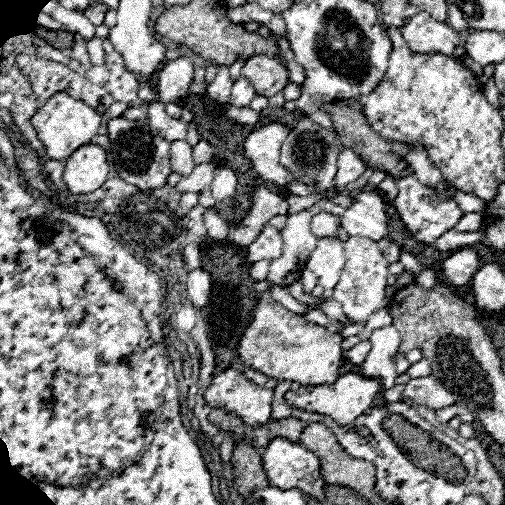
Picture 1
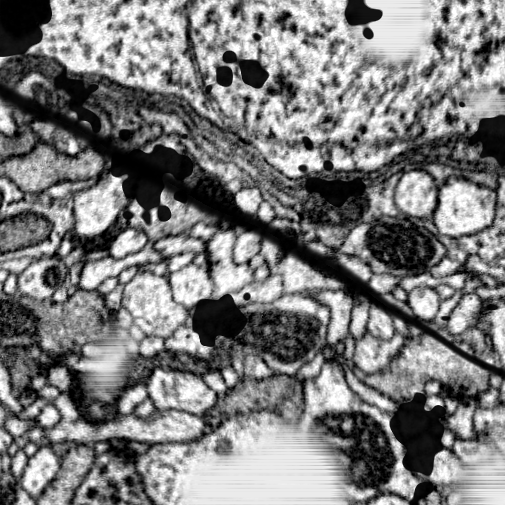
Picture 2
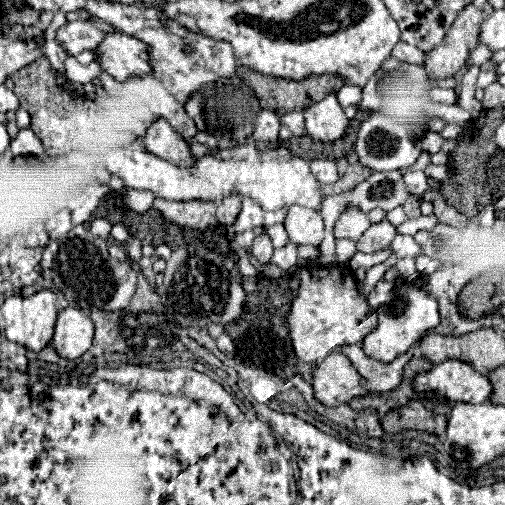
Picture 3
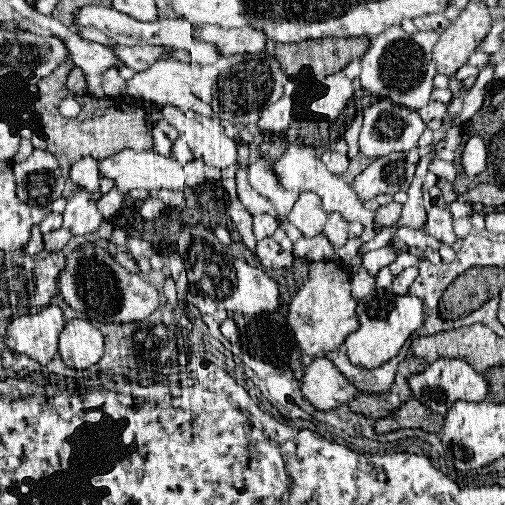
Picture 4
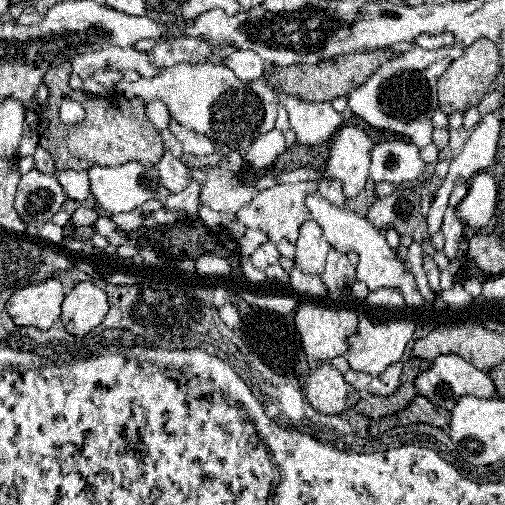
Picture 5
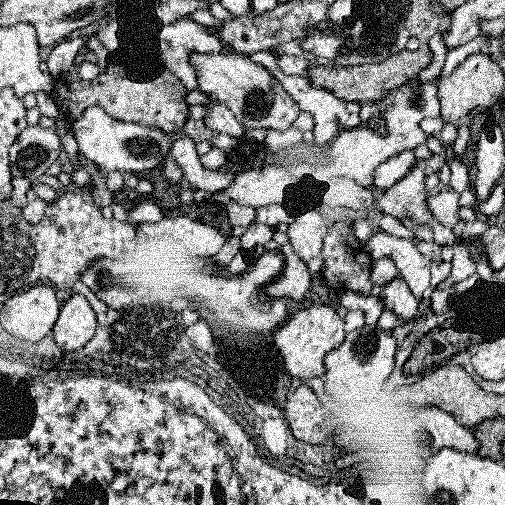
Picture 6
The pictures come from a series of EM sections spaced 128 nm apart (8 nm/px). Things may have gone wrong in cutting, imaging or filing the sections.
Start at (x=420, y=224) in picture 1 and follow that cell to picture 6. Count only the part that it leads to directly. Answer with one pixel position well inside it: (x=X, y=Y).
(x=331, y=118)

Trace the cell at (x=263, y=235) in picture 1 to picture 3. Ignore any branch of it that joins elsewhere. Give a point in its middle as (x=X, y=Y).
(x=261, y=248)

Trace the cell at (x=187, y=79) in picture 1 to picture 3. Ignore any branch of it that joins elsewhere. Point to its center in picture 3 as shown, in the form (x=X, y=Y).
(x=57, y=228)

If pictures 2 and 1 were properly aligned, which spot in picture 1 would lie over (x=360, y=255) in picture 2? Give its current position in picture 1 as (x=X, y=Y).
(x=163, y=170)

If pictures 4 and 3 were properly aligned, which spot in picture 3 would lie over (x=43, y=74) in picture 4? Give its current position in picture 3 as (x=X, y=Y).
(x=30, y=68)

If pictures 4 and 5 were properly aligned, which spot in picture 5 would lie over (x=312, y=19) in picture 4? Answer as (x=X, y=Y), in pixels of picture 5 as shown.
(x=299, y=48)

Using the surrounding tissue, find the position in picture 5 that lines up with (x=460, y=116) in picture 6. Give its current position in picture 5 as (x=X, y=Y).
(x=454, y=114)

